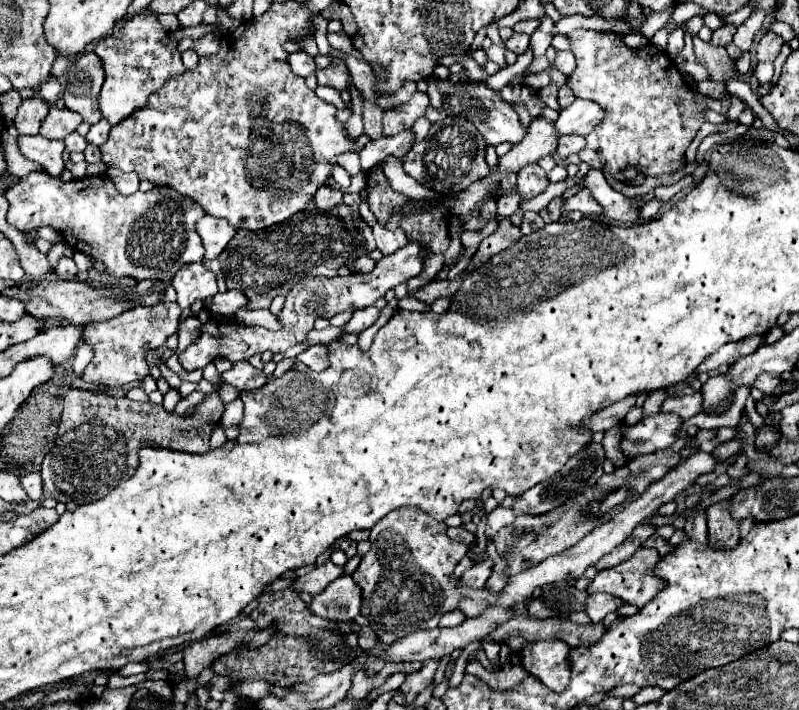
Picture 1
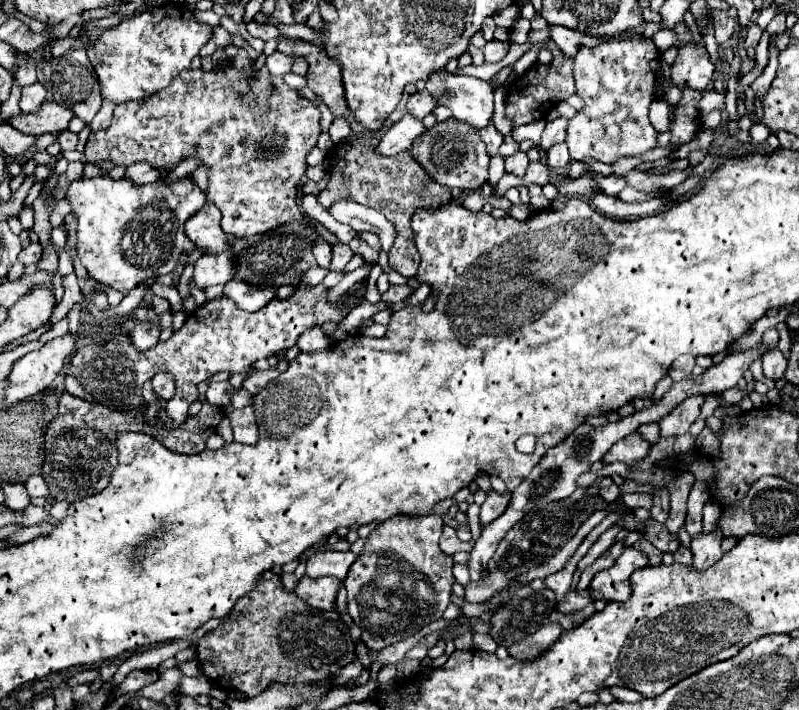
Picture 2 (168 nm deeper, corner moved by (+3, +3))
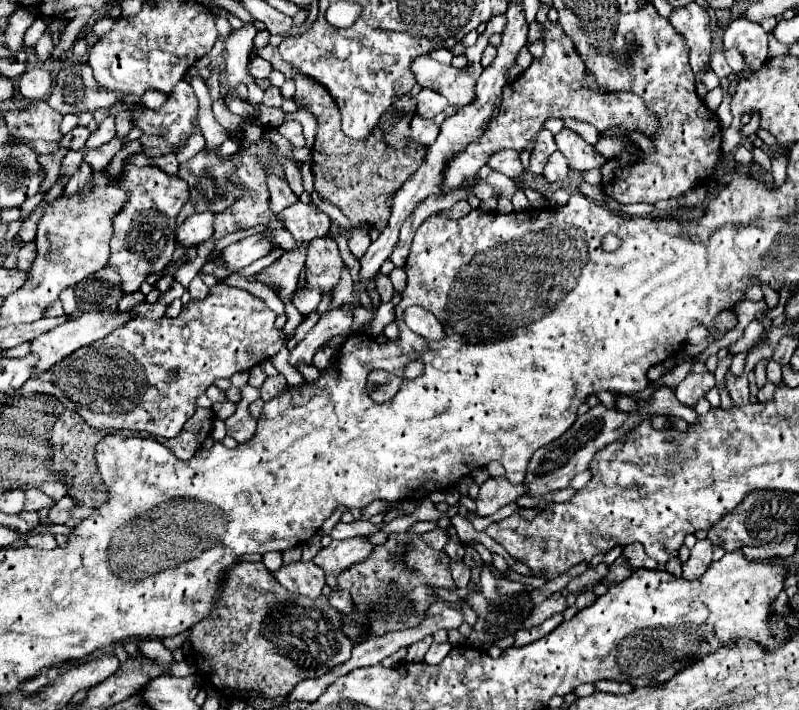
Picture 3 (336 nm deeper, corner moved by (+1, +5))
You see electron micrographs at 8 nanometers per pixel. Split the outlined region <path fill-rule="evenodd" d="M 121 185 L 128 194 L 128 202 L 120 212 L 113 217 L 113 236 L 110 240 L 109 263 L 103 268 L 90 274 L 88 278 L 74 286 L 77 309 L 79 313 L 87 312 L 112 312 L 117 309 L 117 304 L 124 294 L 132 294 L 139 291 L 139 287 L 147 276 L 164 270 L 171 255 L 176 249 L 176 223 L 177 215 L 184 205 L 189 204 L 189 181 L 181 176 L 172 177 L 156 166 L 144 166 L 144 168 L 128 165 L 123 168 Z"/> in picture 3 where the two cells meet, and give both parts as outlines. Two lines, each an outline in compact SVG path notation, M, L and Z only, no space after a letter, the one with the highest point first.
M128 165L123 168L121 185L128 194L128 202L113 217L113 236L110 240L112 265L120 274L124 294L139 291L147 276L164 270L176 249L177 215L189 204L189 181L172 177L156 166L144 168Z
M112 265L90 274L74 290L79 313L115 311L124 295L120 274Z

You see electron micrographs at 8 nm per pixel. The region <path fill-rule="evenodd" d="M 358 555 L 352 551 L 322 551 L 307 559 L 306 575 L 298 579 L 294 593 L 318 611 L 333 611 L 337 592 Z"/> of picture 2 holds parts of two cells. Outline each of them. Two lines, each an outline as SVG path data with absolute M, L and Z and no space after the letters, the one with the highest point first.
M350 550L318 552L307 559L306 575L309 579L334 576L342 581L357 558L358 555L353 554Z
M307 575L298 579L294 593L298 598L318 611L333 611L337 600L337 592L342 587L342 581L334 576L309 579Z

